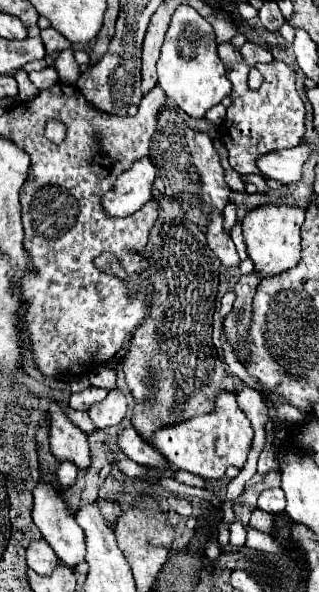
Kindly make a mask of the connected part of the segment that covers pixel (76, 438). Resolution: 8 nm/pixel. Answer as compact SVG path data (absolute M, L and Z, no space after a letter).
M50 401L50 447L52 453L60 459L60 461L74 461L78 465L78 469L90 467L90 443L88 443L88 433L82 431L80 427L76 427L62 411L62 405L58 401Z

